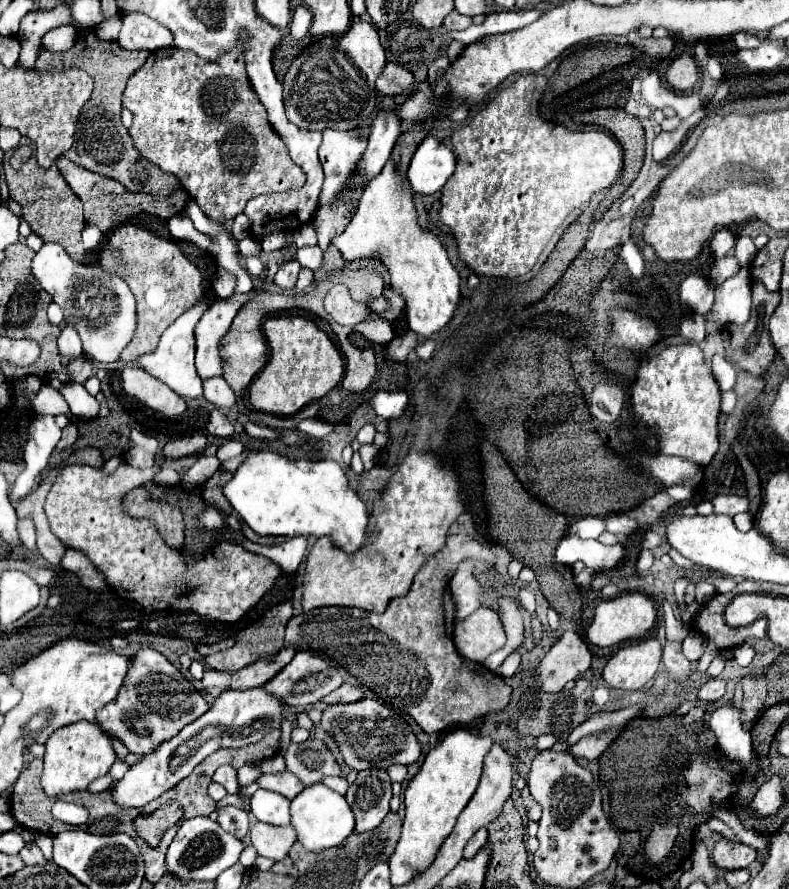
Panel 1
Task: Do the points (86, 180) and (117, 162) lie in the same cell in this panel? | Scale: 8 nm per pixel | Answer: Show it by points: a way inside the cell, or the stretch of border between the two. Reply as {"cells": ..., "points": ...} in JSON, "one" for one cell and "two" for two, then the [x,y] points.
{"cells":"two","points":[[64,156],[69,160],[75,161],[83,168],[91,169],[97,174],[108,176],[111,180],[120,182],[127,190],[134,193],[143,193]]}

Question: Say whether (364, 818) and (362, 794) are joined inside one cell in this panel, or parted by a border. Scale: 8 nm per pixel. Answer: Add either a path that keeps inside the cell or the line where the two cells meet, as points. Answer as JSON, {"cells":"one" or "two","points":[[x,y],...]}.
{"cells":"one","points":[[357,812]]}

